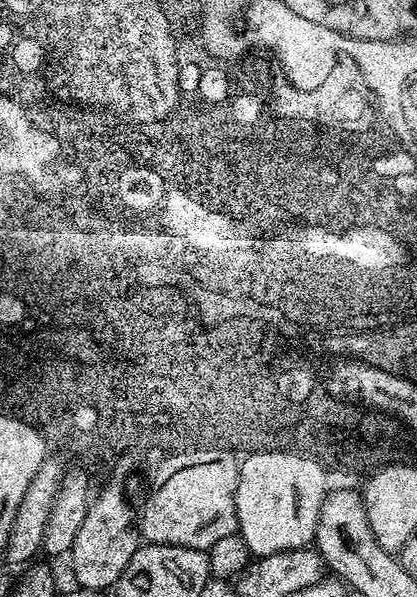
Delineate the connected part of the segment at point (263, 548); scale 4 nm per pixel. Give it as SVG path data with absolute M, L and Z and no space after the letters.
M247 456L240 465L238 495L234 498L238 516L238 533L242 542L250 548L255 558L267 557L307 548L315 540L318 531L320 502L327 496L328 487L318 465L299 460L299 456Z

